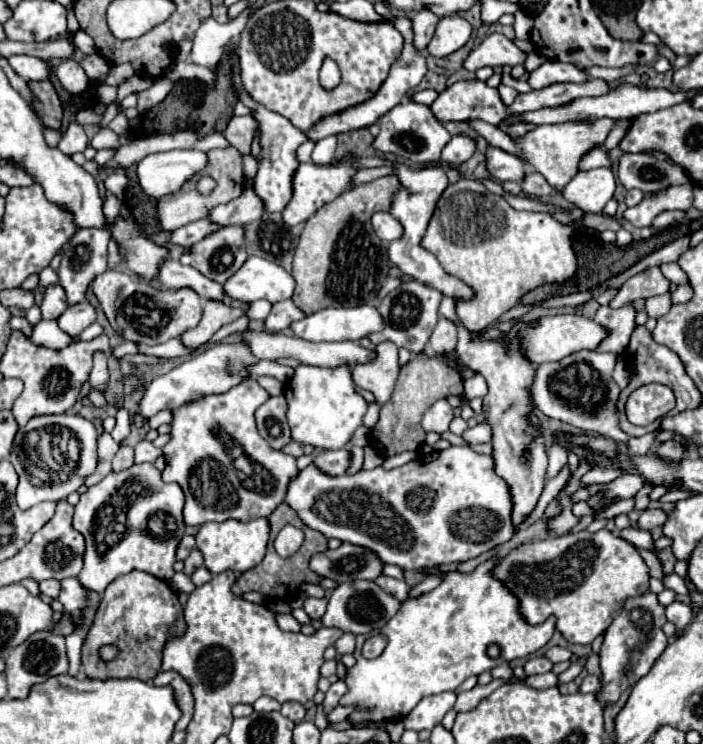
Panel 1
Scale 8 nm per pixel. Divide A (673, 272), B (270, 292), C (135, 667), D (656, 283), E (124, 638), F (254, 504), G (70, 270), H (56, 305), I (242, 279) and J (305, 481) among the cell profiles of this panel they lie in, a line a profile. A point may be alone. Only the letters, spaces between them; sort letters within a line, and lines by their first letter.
A
B I
C E
D
F
G
H
J

